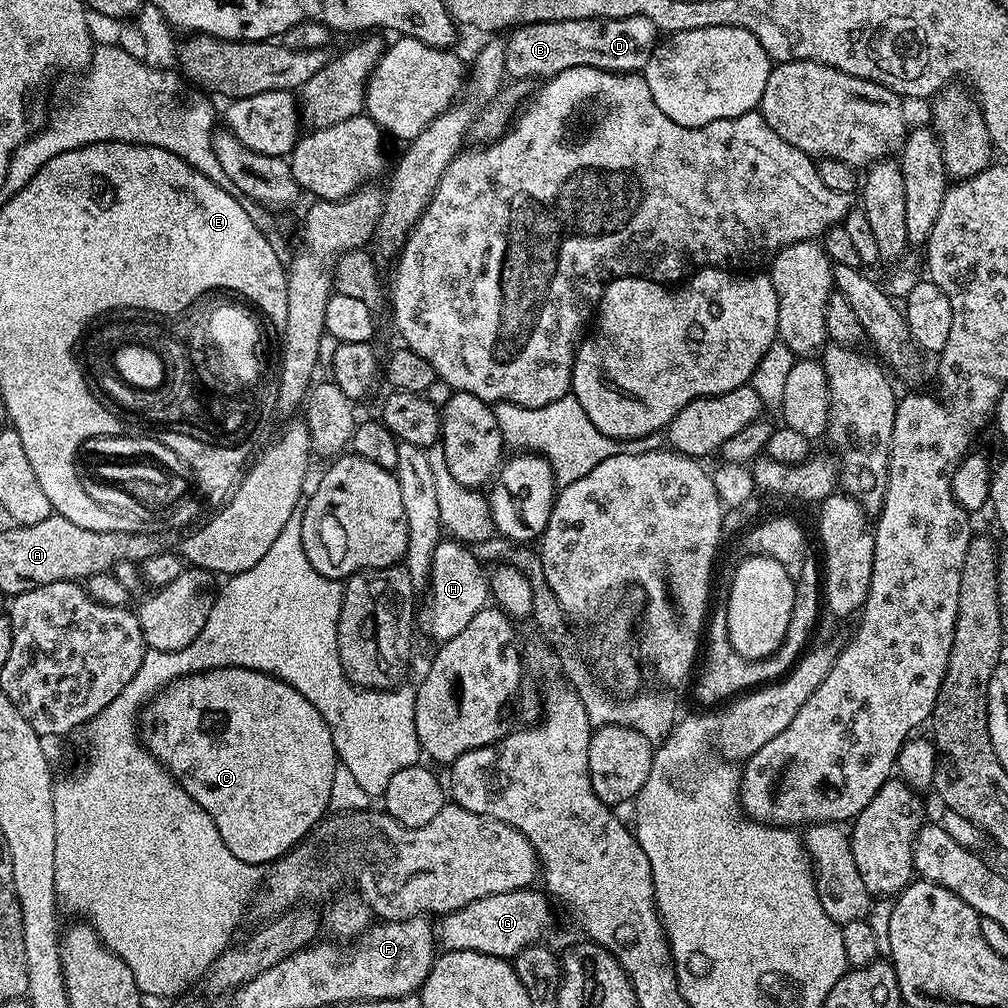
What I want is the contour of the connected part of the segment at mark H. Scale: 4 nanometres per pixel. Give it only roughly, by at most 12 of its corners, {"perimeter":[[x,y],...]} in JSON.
{"perimeter":[[441,539],[424,632],[454,638],[490,600],[469,545]]}

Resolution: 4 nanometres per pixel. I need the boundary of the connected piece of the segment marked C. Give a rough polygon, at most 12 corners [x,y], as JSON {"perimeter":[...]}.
{"perimeter":[[255,668],[144,705],[148,753],[230,854],[279,860],[325,819],[322,714]]}

